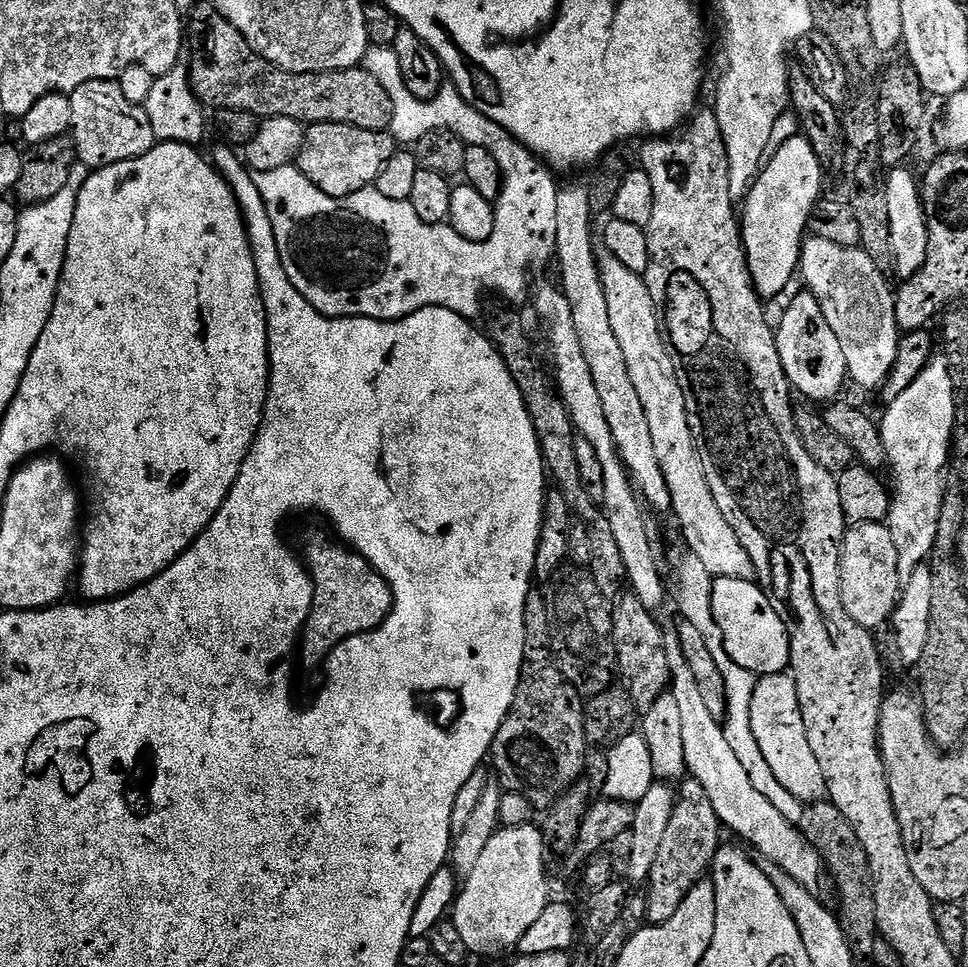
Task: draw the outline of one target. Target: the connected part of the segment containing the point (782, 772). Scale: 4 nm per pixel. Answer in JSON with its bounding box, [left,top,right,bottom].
[750,672,828,805]

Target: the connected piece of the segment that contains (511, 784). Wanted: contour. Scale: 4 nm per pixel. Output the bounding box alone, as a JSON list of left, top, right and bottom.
[490,590,590,809]

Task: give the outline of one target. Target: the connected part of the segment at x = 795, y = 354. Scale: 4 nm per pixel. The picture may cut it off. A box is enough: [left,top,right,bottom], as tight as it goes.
[775,290,849,402]

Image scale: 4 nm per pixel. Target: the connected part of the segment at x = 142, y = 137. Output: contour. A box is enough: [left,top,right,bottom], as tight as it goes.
[70,80,158,170]

